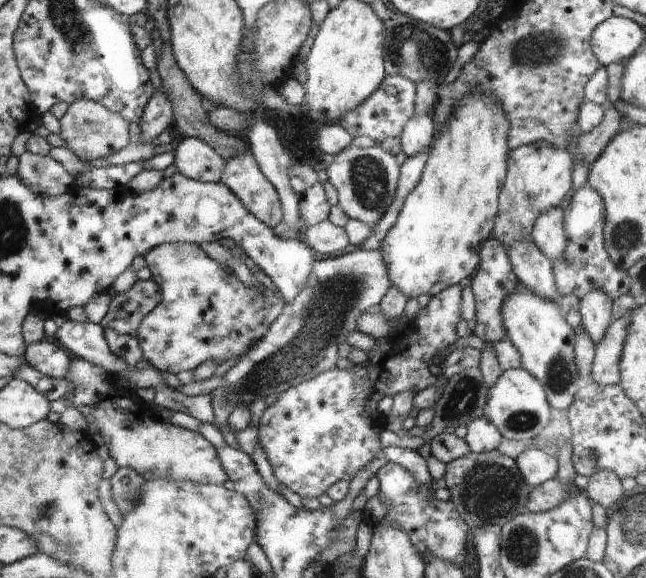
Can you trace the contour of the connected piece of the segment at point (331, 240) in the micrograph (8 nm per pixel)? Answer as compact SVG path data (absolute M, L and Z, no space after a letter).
M329 219L309 226L301 238L312 250L324 256L334 256L342 252L349 243L343 227L332 224Z

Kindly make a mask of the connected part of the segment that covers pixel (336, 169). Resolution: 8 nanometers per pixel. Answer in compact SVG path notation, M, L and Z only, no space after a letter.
M350 145L334 155L327 170L328 180L338 193L338 206L350 219L360 220L372 227L384 216L392 204L399 178L396 157L386 152L380 145L360 148Z

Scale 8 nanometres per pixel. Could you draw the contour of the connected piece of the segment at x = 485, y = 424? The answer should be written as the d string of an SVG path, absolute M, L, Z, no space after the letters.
M482 416L468 424L464 440L469 446L470 453L482 454L498 449L504 438L498 429Z

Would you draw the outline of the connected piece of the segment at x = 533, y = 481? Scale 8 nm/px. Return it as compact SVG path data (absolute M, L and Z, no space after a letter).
M526 449L515 461L529 487L541 485L557 476L557 457L542 450Z

